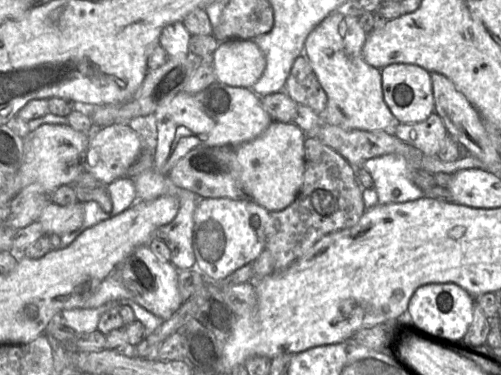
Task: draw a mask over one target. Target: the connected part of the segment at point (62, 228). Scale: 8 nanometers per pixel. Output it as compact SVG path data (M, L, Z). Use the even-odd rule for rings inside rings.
M50 200L38 218L45 235L58 236L76 231L82 225L83 220L84 207L79 201L72 205L60 206Z

